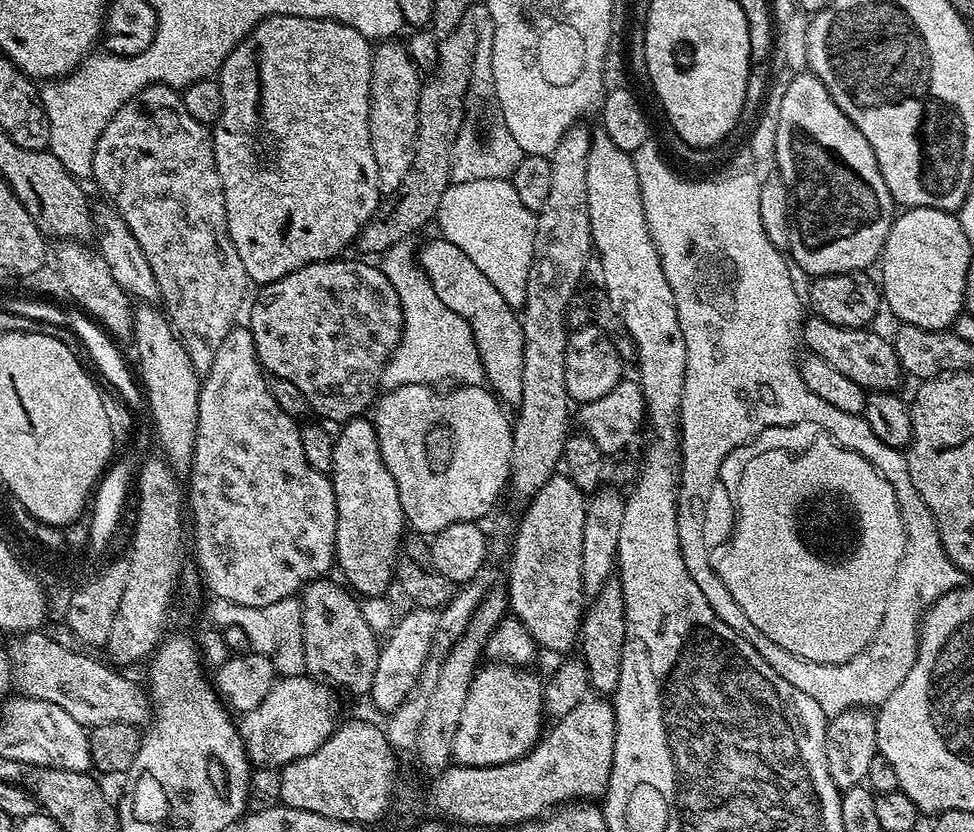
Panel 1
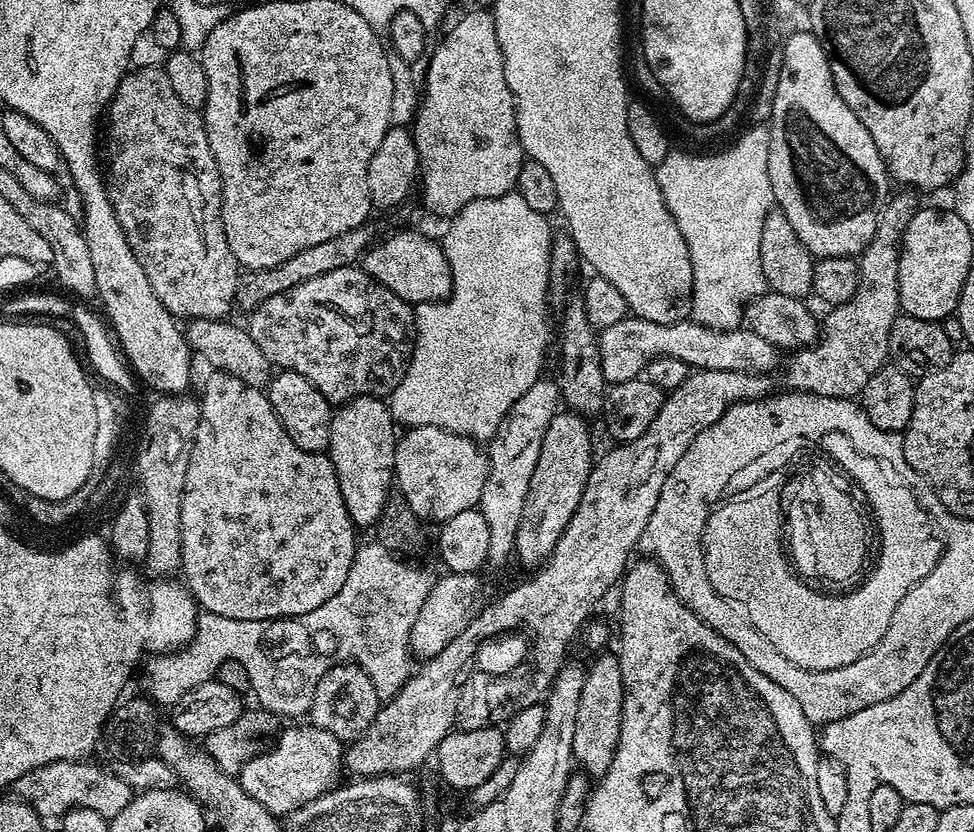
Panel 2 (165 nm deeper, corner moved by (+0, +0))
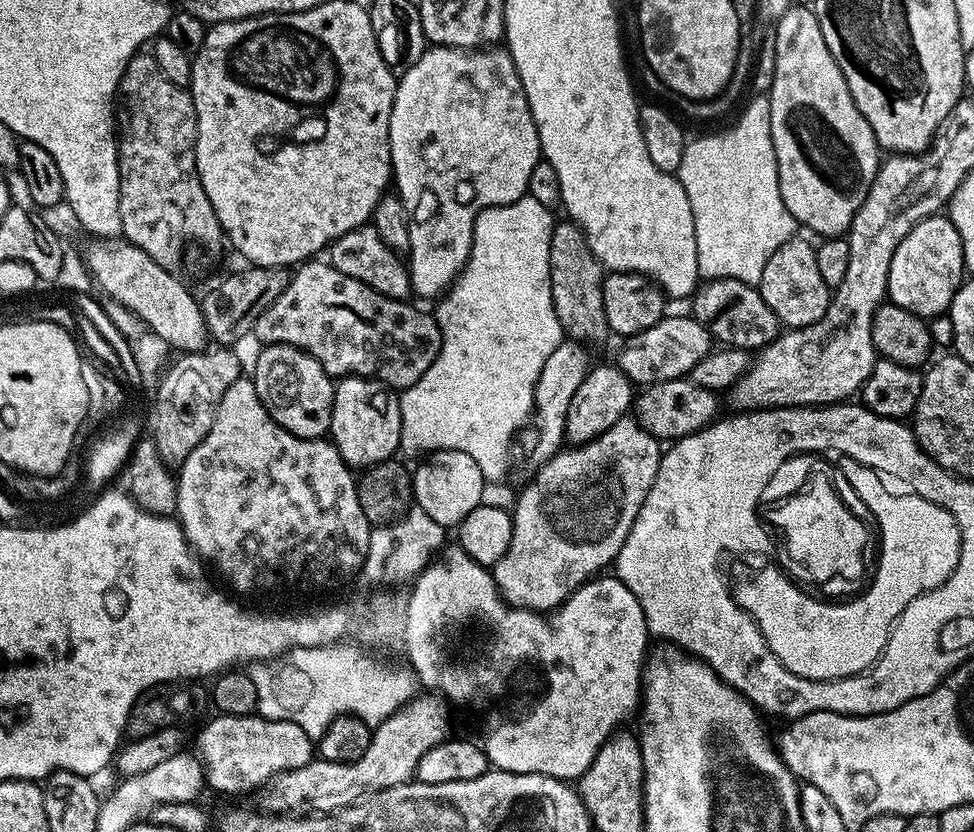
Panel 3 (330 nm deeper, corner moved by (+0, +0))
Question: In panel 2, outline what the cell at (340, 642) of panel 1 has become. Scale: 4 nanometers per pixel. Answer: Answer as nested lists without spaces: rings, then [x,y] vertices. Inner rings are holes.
[[[335,666],[328,669],[318,682],[308,716],[312,718],[313,727],[334,734],[342,742],[354,742],[373,724],[381,706],[381,698],[365,671],[358,666]]]

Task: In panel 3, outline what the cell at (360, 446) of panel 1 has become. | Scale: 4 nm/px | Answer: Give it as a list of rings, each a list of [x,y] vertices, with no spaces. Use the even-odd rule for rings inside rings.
[[[362,376],[343,377],[335,385],[336,393],[332,403],[332,426],[330,429],[331,443],[335,444],[338,454],[344,463],[353,470],[371,468],[373,464],[380,464],[383,460],[391,460],[400,448],[400,431],[402,430],[402,414],[397,393],[379,380]]]

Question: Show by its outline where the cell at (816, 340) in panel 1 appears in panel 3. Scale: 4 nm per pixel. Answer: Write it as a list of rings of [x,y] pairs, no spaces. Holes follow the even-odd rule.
[[[726,278],[725,280],[708,280],[704,285],[697,287],[694,295],[691,297],[692,309],[691,315],[699,324],[706,325],[709,332],[721,345],[729,348],[743,348],[745,350],[759,350],[771,344],[782,331],[780,320],[774,314],[774,310],[770,310],[770,306],[766,306],[766,302],[762,298],[759,287],[747,284],[741,280],[734,278]]]

